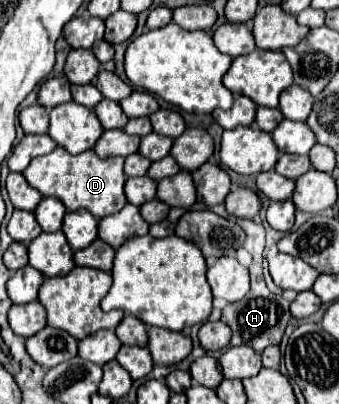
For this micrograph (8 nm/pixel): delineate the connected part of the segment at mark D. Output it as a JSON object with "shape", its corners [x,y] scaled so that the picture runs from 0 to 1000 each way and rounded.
{"shape":[[[162,364],[145,384],[103,389],[86,403],[86,413],[68,423],[68,438],[121,483],[168,488],[198,522],[257,517],[274,527],[280,542],[298,542],[351,522],[375,502],[375,488],[363,473],[375,448],[363,428],[363,399],[369,399],[363,389],[292,394],[274,369],[245,374],[233,384],[209,384],[186,364]]]}

